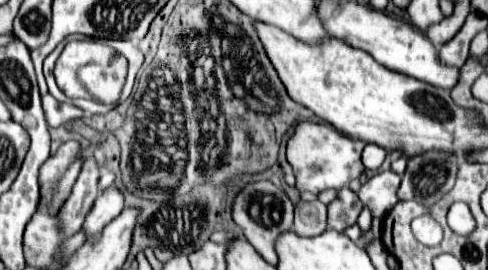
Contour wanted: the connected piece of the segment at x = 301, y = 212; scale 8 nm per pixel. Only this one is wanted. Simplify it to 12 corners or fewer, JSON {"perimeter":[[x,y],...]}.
{"perimeter":[[319,200],[295,206],[295,232],[317,236],[327,228],[327,206]]}

